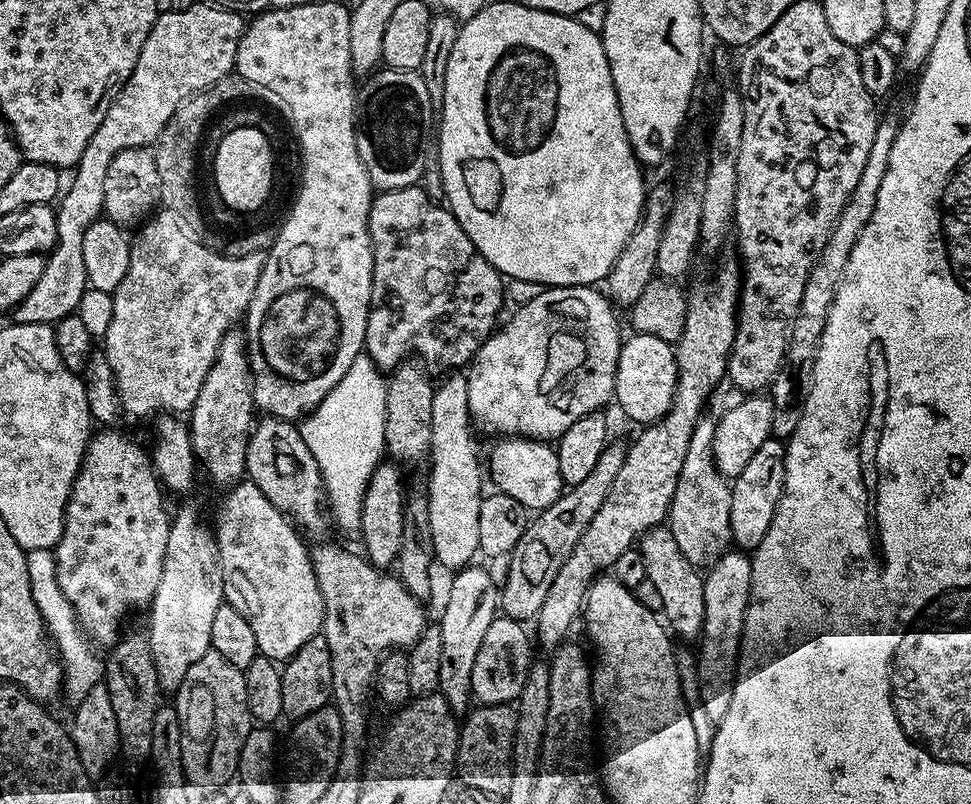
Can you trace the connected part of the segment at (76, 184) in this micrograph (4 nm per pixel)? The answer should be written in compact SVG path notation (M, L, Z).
M203 2L192 4L189 8L180 8L177 12L161 11L157 15L146 42L142 42L142 54L138 54L138 62L134 66L130 78L120 87L120 92L112 100L110 110L106 110L106 118L102 118L98 130L94 130L94 138L90 138L86 150L82 150L82 158L74 165L74 171L71 173L71 175L73 174L72 185L69 188L67 185L66 191L59 197L56 208L56 221L58 222L56 245L51 252L47 253L42 278L38 278L34 290L30 290L30 294L26 294L23 302L17 308L12 309L10 316L15 323L55 326L60 320L77 311L84 292L89 289L86 278L86 261L82 258L82 238L89 226L95 220L101 219L104 212L107 170L110 168L110 164L114 161L115 156L125 148L147 149L149 146L155 145L166 122L170 122L174 110L178 110L178 106L183 100L190 99L196 92L206 90L235 69L238 42L242 38L245 27L245 17L239 11L216 8Z

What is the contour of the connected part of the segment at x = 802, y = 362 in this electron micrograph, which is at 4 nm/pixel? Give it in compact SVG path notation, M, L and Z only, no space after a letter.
M884 118L884 128L877 126L874 142L870 147L869 158L862 169L862 176L854 187L853 194L848 200L846 208L838 214L837 222L828 235L828 241L822 247L817 260L806 279L805 290L802 292L802 302L798 306L798 314L792 323L792 332L788 336L788 349L784 355L784 364L778 370L770 385L770 395L774 406L774 422L772 436L775 439L787 442L798 430L798 422L802 422L802 410L806 406L806 398L810 394L814 362L820 349L822 330L826 330L826 318L830 314L830 306L834 302L837 286L842 282L842 274L846 270L846 262L850 262L850 250L854 250L854 242L863 236L866 222L875 208L875 199L878 197L878 188L890 162L891 147L894 146L897 121Z

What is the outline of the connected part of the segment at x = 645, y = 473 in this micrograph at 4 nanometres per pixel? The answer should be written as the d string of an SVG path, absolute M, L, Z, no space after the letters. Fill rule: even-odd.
M714 362L714 378L682 378L682 370L677 370L672 405L660 420L641 427L636 441L627 445L626 462L622 462L622 470L618 470L614 486L610 486L610 494L606 494L606 502L598 506L598 512L578 538L579 544L592 550L631 548L644 533L667 521L668 507L672 505L682 462L690 446L690 434L694 434L694 426L705 415L704 407L712 391L721 387L727 370L728 364L722 362Z

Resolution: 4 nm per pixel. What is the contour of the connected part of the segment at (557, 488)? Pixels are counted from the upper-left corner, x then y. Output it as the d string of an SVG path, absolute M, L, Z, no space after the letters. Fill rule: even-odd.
M500 438L492 453L486 456L486 472L492 475L495 487L516 498L527 510L548 508L559 499L566 485L558 470L558 458L551 443L535 438Z

